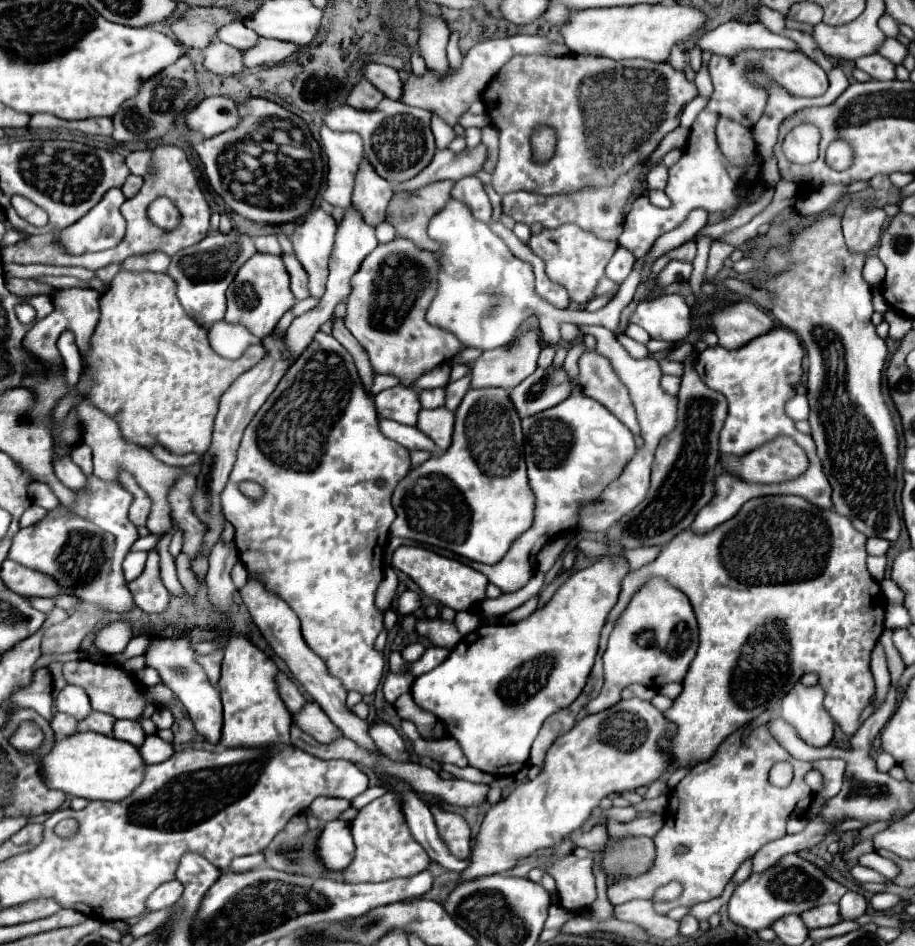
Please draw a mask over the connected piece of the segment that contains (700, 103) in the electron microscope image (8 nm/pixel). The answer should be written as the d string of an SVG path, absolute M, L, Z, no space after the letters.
M696 96L696 98L684 108L684 112L682 112L682 120L680 120L680 126L682 126L682 128L690 128L690 126L694 124L696 116L700 114L700 110L704 110L706 102L708 102L708 98L700 98L700 96Z

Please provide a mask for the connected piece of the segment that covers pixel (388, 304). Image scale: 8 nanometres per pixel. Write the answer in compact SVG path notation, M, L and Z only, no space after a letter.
M394 238L388 244L378 244L354 274L344 322L368 352L376 374L398 376L404 386L410 386L418 376L450 362L466 348L448 330L440 330L424 318L436 296L438 272L440 254L424 252L406 238Z

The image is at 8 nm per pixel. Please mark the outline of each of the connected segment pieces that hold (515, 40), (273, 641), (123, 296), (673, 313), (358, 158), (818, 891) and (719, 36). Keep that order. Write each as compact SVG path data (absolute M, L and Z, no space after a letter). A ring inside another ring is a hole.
M516 34L512 38L496 38L476 44L466 56L460 66L460 70L450 70L444 78L436 72L426 72L422 78L410 76L404 84L404 96L402 102L408 106L418 106L430 112L436 112L440 118L444 118L450 126L458 124L460 114L464 114L472 102L482 98L482 92L486 84L490 82L492 74L496 74L512 56L516 54L548 54L550 52L550 40L544 36L532 36L532 34Z
M250 578L248 584L244 588L240 588L240 596L244 598L254 622L258 624L260 632L264 634L264 638L268 640L268 644L272 646L272 650L288 664L290 672L294 674L294 678L306 688L306 692L310 694L310 698L314 702L318 702L322 706L322 710L330 716L330 720L344 732L346 738L358 742L362 748L374 750L374 742L368 734L368 722L360 720L348 706L346 706L346 692L344 686L338 678L334 678L332 674L328 674L328 668L324 664L324 660L320 656L316 656L308 644L304 642L302 634L300 634L300 620L296 614L292 614L292 608L288 608L288 604L284 604L278 596L266 592L264 586L260 586L258 580Z
M148 270L144 274L120 272L110 290L100 298L100 320L90 338L90 350L86 354L86 376L92 380L92 386L84 394L84 400L90 400L98 410L104 410L104 414L116 418L124 439L136 442L140 448L152 448L158 444L178 456L188 452L204 454L204 450L210 446L220 394L224 394L228 384L232 384L250 366L258 364L264 356L266 350L262 344L246 348L238 360L218 356L208 342L208 330L188 318L184 312L176 298L174 280L168 274L154 274ZM152 284L156 284L156 290L150 290Z
M664 294L654 300L644 300L630 322L642 326L650 338L666 342L688 338L692 330L690 306L680 294Z
M322 126L320 136L322 154L328 164L328 184L322 192L322 198L332 206L348 208L354 190L354 178L360 162L364 160L360 136L354 132L334 132L328 126Z
M788 854L780 858L772 868L750 874L740 886L736 886L730 902L728 902L728 914L730 918L750 930L768 928L774 920L778 920L784 914L800 914L808 908L826 904L826 902L838 902L846 894L846 888L834 880L830 880L820 868L814 864L802 860L796 854Z
M730 20L726 24L720 24L712 32L706 32L699 39L698 46L703 51L727 57L734 57L738 50L746 50L746 48L798 50L798 46L790 38L770 32L762 22L746 24L746 22L736 22L736 20Z

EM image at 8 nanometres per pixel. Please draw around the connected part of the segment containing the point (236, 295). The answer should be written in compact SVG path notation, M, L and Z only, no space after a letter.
M254 254L236 274L234 282L228 288L228 312L226 322L246 326L254 336L264 338L272 334L278 320L284 312L294 306L296 298L290 290L290 274L280 256Z

